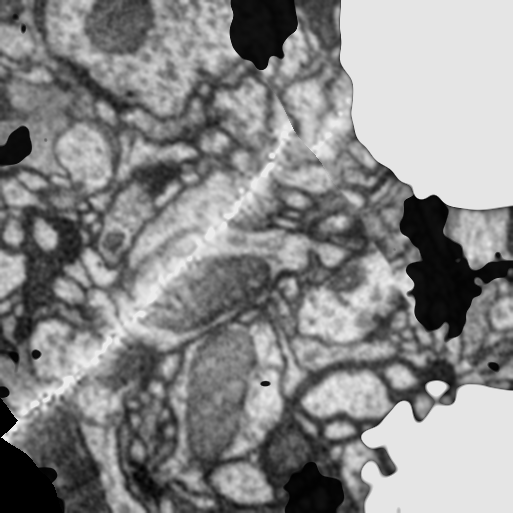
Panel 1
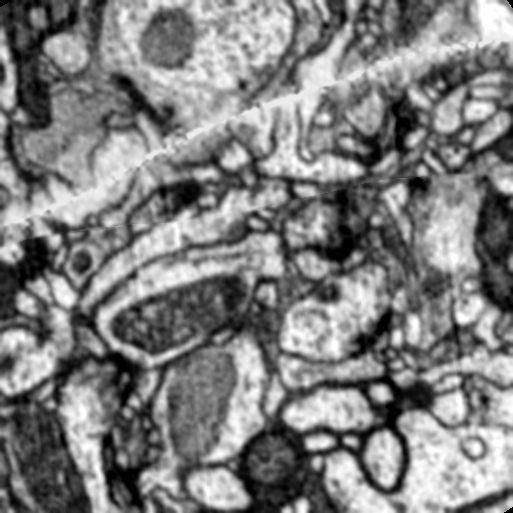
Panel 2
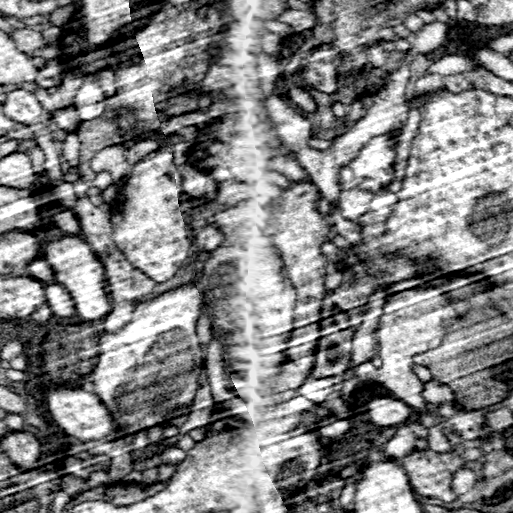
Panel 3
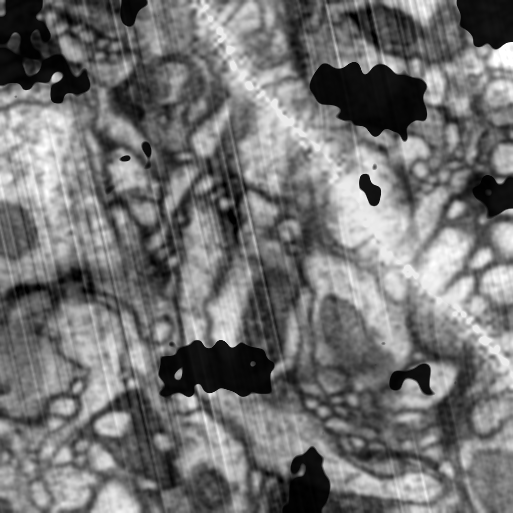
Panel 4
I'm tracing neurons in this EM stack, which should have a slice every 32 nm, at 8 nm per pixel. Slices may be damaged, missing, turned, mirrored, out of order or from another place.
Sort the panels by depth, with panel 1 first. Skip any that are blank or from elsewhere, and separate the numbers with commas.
1, 2, 3, 4

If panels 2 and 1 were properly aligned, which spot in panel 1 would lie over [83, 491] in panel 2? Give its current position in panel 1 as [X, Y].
[96, 483]

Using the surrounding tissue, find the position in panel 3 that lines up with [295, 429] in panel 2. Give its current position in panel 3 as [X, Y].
[82, 313]

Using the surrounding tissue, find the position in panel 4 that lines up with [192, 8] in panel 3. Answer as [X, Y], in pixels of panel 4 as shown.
[322, 18]

